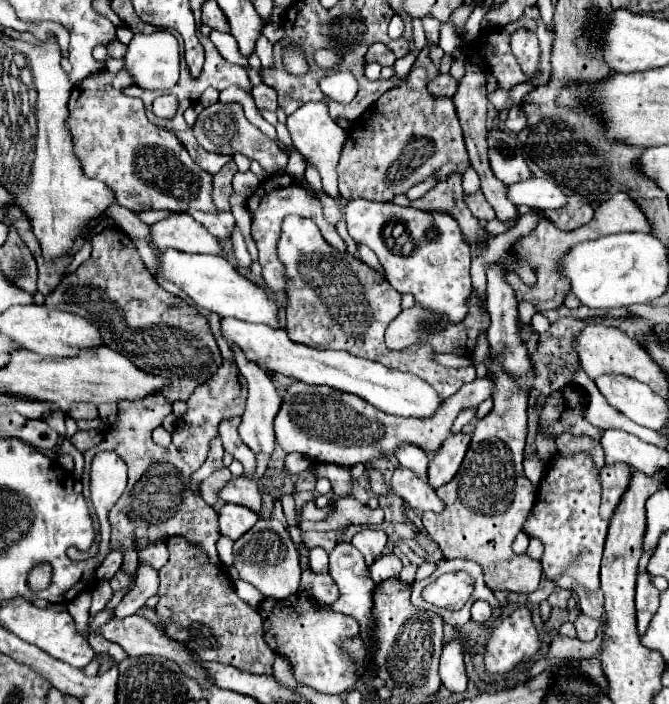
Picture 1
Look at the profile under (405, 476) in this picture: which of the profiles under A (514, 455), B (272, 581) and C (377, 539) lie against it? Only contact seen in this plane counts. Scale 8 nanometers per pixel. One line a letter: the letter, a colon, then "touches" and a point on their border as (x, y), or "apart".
A: touches (441, 499)
B: apart
C: apart

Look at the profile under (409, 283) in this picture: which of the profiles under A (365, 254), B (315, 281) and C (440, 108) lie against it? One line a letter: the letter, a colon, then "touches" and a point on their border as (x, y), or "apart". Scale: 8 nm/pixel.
A: touches (375, 255)
B: touches (392, 285)
C: touches (369, 200)

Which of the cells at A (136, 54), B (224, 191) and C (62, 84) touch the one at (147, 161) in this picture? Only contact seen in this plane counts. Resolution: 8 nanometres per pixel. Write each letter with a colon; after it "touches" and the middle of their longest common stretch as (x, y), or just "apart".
A: touches (128, 75)
B: touches (213, 200)
C: touches (77, 157)

